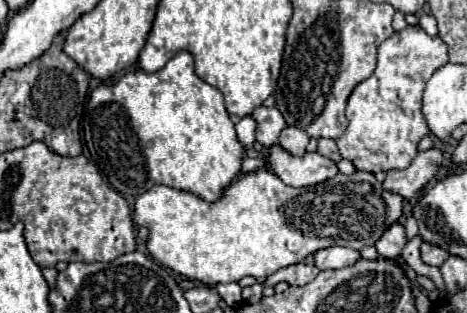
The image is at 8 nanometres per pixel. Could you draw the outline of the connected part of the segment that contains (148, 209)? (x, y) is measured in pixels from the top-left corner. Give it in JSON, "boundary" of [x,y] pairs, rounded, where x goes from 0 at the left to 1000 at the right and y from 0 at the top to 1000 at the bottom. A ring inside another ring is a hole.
{"boundary":[[[557,537],[535,556],[510,562],[488,601],[475,607],[463,645],[441,645],[398,607],[330,594],[296,626],[287,652],[287,709],[296,722],[321,728],[321,812],[364,863],[437,907],[510,901],[522,882],[570,888],[600,856],[638,843],[664,812],[677,812],[677,799],[702,786],[741,786],[758,799],[801,786],[822,735],[852,709],[857,690],[861,633],[852,620],[839,620],[835,607],[822,607],[792,550],[758,550],[754,562],[719,556],[715,569],[672,594],[625,601],[612,594],[582,543]]]}

